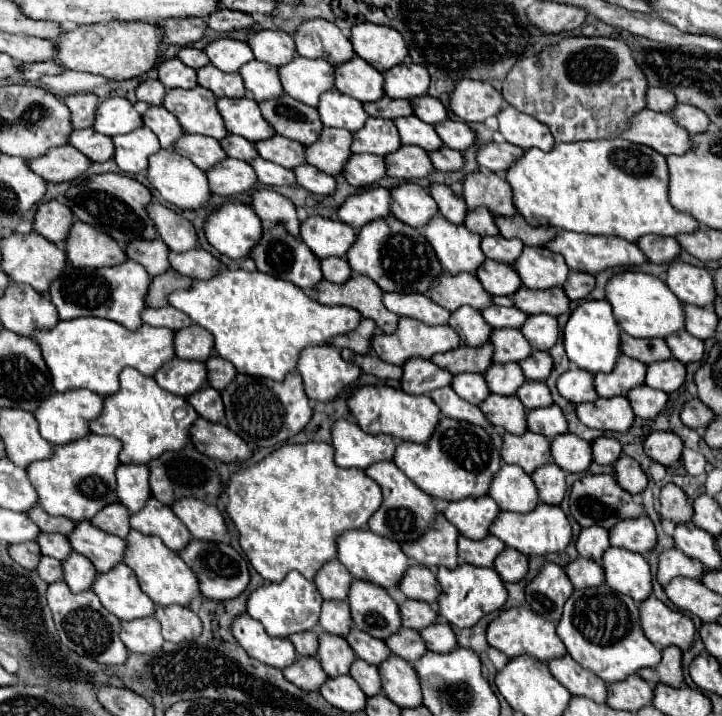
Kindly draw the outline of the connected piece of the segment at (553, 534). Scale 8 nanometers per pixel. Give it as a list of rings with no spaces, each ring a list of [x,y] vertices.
[[[539,504],[533,512],[529,514],[515,514],[515,512],[501,512],[497,520],[491,524],[489,530],[493,536],[497,536],[505,546],[519,550],[525,556],[545,556],[545,554],[557,554],[565,552],[565,548],[573,540],[573,528],[569,518],[559,506],[549,506],[549,504]]]

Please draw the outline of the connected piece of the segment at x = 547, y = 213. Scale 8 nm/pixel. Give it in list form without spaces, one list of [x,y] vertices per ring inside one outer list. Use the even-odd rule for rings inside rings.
[[[623,138],[583,140],[573,144],[555,144],[551,152],[531,148],[519,160],[521,162],[517,162],[505,172],[505,178],[513,188],[513,202],[517,212],[533,226],[557,226],[563,230],[583,234],[607,234],[619,236],[629,242],[637,242],[645,234],[655,236],[693,234],[701,226],[695,218],[677,212],[669,204],[667,158],[649,146],[633,144]]]

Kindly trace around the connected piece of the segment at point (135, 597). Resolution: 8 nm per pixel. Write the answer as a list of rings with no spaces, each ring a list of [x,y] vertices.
[[[117,564],[109,574],[101,574],[93,584],[93,592],[101,604],[121,620],[153,616],[153,600],[143,594],[133,570],[125,564]]]

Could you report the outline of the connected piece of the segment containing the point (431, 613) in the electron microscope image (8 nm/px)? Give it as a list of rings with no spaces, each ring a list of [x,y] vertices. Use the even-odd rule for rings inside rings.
[[[407,600],[401,606],[401,618],[403,618],[403,626],[411,628],[411,630],[423,630],[431,624],[437,624],[439,614],[433,606],[419,602],[419,600]]]

